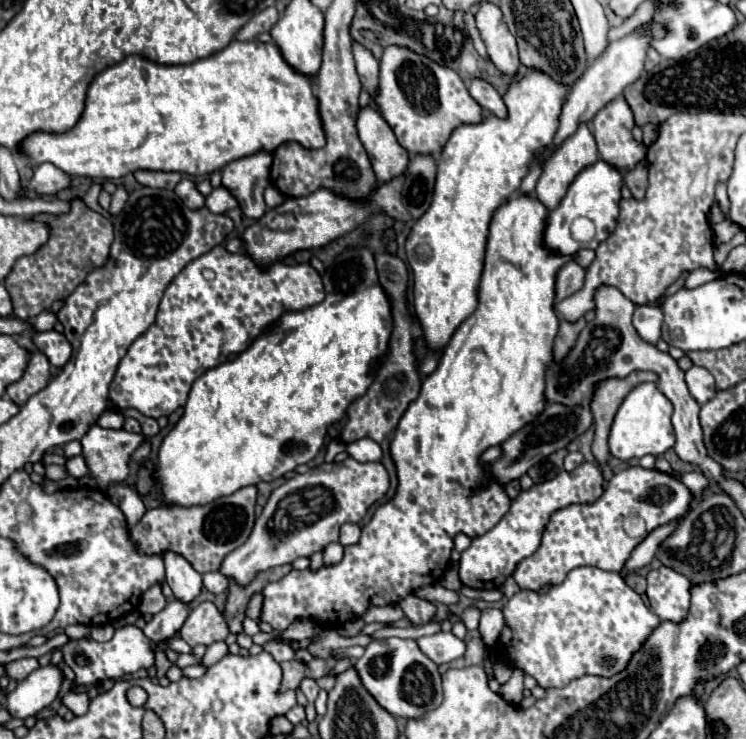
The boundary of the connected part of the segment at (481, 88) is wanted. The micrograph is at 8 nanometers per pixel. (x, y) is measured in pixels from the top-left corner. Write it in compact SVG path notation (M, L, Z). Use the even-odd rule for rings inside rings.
M475 79L471 85L469 85L469 93L471 97L489 113L497 115L499 119L505 119L507 117L507 107L503 103L503 97L497 93L495 87L491 87L487 81L483 79Z

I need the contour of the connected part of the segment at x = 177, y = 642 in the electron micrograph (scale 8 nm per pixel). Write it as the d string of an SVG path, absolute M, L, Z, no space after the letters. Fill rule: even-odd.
M169 639L169 641L165 641L165 643L157 643L157 649L167 649L167 647L171 647L171 649L175 649L177 653L191 653L191 647L183 641L183 639Z

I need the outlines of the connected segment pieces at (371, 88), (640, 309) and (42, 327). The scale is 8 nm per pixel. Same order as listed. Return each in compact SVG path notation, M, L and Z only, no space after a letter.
M353 43L353 55L355 55L357 75L361 79L361 85L369 93L369 107L375 109L377 113L381 113L379 105L375 101L379 97L379 63L365 47L359 47L357 43Z
M637 305L633 313L633 327L647 343L657 343L661 337L663 313L655 305Z
M43 311L39 313L35 319L29 319L29 323L37 329L37 331L49 331L53 329L53 325L57 323L57 315L51 311Z

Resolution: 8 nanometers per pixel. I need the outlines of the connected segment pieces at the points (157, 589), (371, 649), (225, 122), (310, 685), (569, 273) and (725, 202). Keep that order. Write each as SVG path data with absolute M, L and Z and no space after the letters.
M155 583L153 587L149 587L149 589L143 593L139 609L141 609L141 613L151 613L151 615L155 615L155 613L159 613L159 611L165 607L166 603L166 598L162 593L161 583Z
M377 639L365 647L361 659L357 659L355 669L363 687L373 695L373 699L393 717L403 719L423 719L423 715L443 701L441 675L437 665L419 649L413 639Z
M231 41L223 51L189 65L157 65L139 55L103 69L89 85L85 111L79 123L61 135L33 133L23 145L23 157L33 163L53 163L71 177L85 175L93 179L119 179L137 169L179 171L193 177L205 177L223 169L227 163L267 151L273 153L285 143L299 143L303 149L325 145L319 101L313 93L309 75L295 71L275 43Z
M305 677L305 679L301 681L299 689L301 689L301 691L303 691L303 695L307 697L309 705L313 705L313 701L315 701L315 697L317 697L317 693L319 693L319 685L315 683L315 679L311 679L311 677Z
M569 259L557 273L557 283L555 283L555 301L563 301L575 291L583 287L585 281L585 269L579 267L573 259Z
M719 183L717 191L715 191L715 203L721 207L723 215L727 215L727 211L729 211L729 195L727 195L727 187L723 183Z

